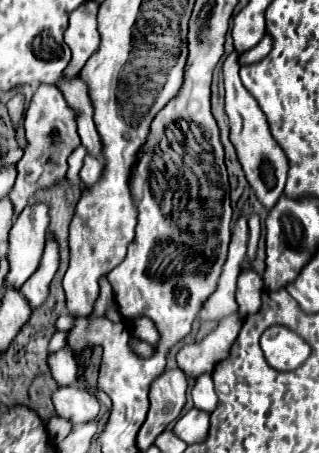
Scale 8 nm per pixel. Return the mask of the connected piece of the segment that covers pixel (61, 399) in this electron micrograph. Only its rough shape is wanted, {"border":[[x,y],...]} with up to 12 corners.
{"border":[[78,386],[52,394],[56,414],[72,424],[92,422],[96,396]]}

